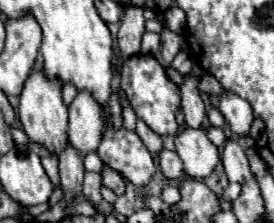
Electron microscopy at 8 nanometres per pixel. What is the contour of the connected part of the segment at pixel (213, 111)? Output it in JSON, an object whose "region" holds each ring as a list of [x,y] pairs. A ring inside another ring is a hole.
{"region":[[[210,107],[207,111],[207,117],[212,126],[222,129],[226,132],[225,137],[226,140],[230,140],[232,138],[232,133],[227,124],[225,124],[225,120],[217,108]]]}

